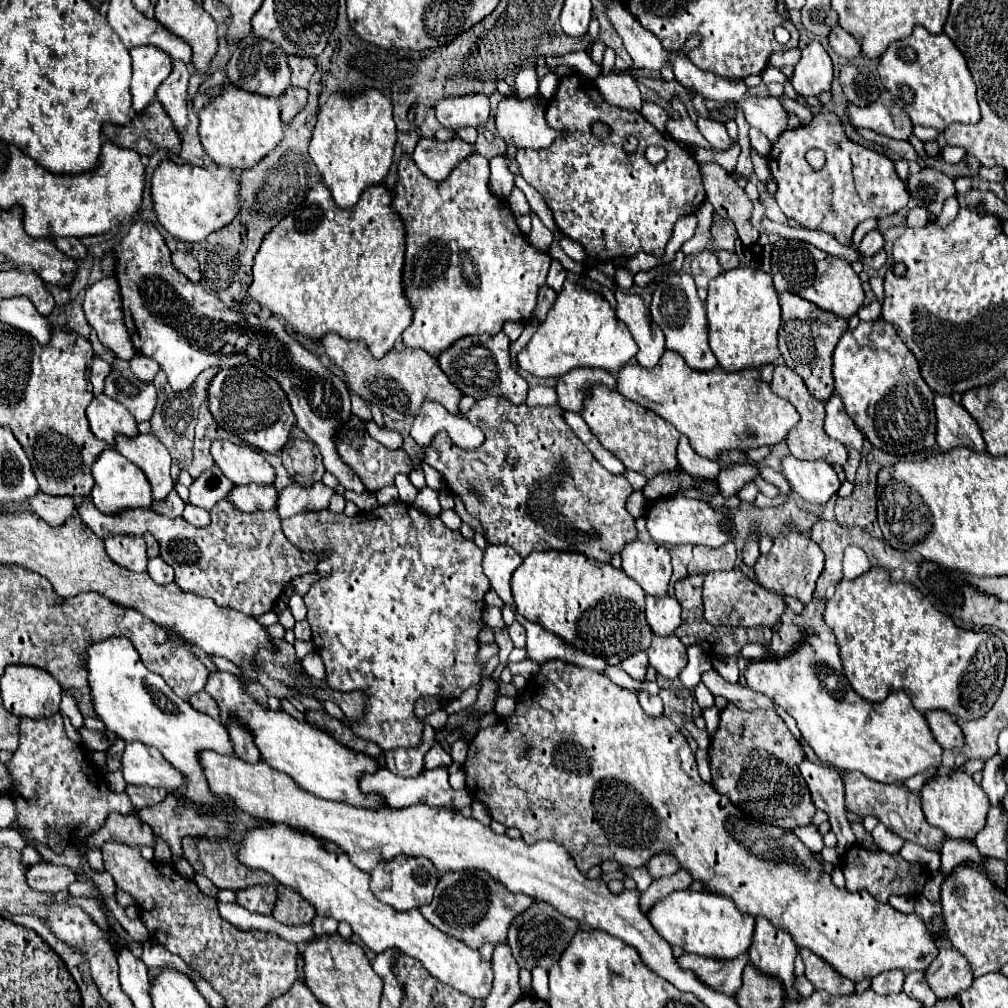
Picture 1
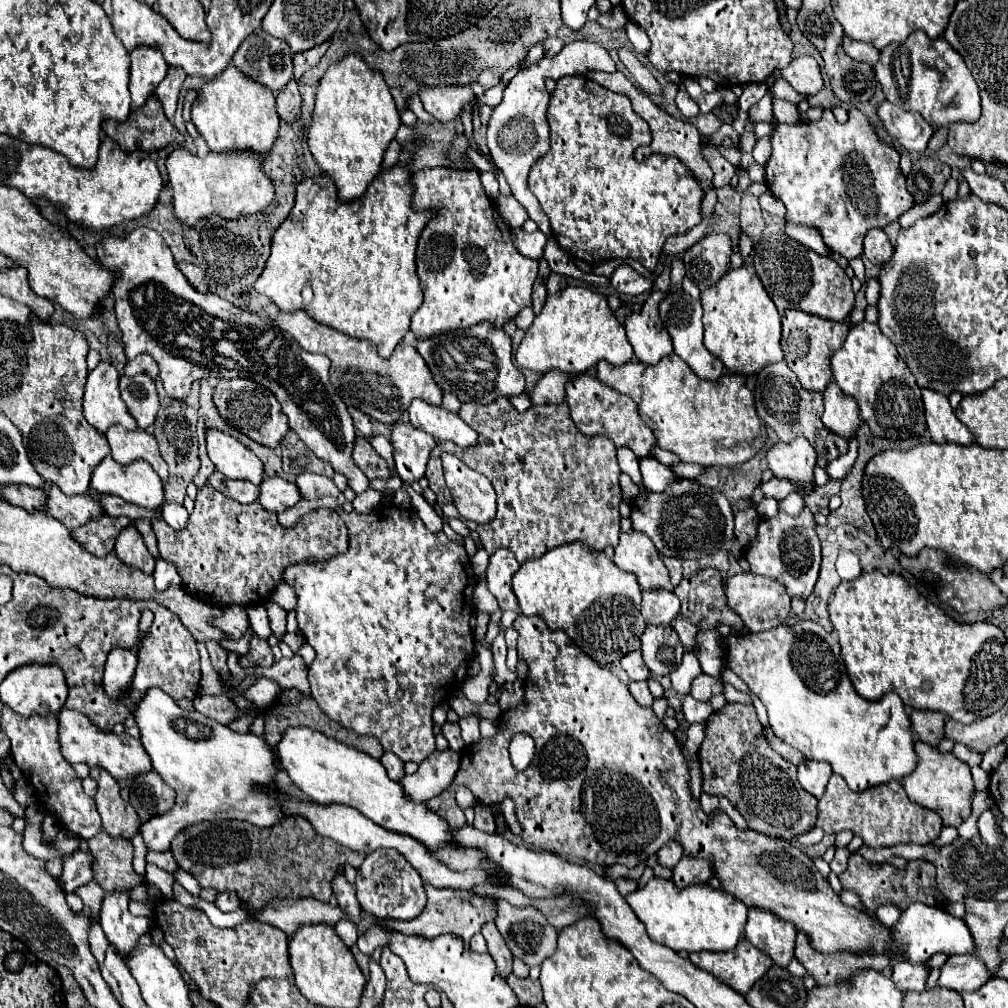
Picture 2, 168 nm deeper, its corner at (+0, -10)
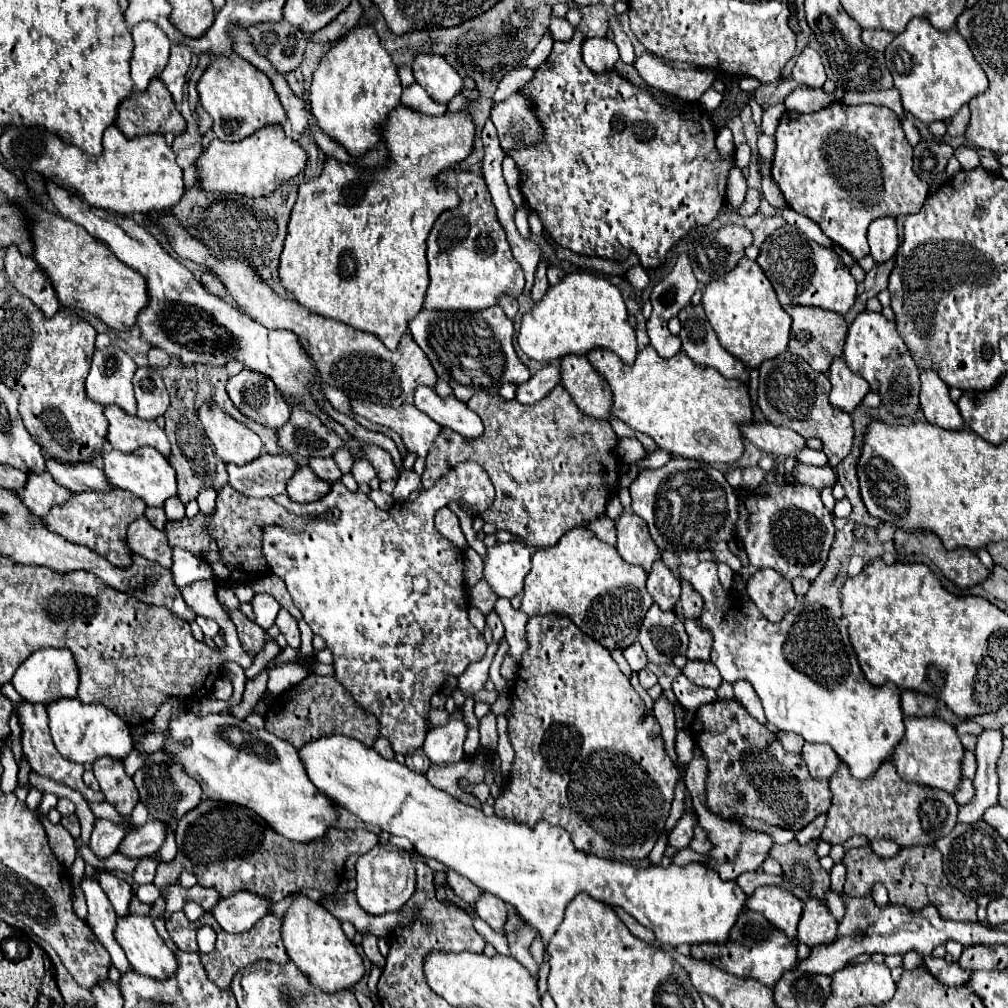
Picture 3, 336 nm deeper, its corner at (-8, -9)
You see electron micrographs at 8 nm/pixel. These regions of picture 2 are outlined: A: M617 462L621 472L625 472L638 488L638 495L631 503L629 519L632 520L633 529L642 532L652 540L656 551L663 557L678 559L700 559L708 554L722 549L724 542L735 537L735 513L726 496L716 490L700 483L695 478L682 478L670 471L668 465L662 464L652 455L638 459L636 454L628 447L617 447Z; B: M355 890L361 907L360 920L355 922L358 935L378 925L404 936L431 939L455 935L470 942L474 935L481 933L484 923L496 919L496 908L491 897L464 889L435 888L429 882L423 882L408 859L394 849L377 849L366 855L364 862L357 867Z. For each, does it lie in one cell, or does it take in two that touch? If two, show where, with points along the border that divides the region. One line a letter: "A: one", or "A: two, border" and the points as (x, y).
A: two, border (639, 459), (638, 468), (641, 480), (648, 490), (663, 491), (679, 478)
B: two, border (423, 882), (425, 906), (420, 913), (410, 919), (379, 918), (365, 910), (361, 911)

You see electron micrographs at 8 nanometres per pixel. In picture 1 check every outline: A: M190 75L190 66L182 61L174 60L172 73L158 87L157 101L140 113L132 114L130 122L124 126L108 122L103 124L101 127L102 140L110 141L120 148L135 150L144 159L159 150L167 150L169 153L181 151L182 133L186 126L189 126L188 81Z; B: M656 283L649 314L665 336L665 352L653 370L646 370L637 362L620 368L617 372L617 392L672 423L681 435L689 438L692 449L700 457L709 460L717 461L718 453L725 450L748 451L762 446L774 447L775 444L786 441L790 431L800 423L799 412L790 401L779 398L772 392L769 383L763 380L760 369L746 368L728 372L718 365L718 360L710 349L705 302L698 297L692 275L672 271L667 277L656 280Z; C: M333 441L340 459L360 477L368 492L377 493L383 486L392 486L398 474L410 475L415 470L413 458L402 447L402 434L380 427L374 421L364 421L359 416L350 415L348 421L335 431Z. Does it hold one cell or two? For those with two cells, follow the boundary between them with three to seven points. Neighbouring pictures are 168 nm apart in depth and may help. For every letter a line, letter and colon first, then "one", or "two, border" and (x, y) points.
A: two, border (157, 101), (170, 119), (181, 136)
B: two, border (665, 349), (675, 350), (694, 369), (704, 370), (718, 365)
C: two, border (367, 421), (366, 429), (376, 440), (391, 449), (402, 448)

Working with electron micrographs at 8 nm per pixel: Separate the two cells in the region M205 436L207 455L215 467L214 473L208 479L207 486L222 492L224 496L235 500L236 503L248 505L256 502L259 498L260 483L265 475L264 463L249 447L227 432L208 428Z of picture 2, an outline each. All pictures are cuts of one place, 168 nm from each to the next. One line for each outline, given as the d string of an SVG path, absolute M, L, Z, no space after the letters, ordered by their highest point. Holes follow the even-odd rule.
M208 428L205 436L207 455L215 471L233 480L261 483L265 475L264 463L249 447L235 436L216 428Z
M214 471L209 477L207 486L222 492L224 496L235 500L236 503L245 505L256 502L260 493L260 484L254 484L248 480L233 480L218 471Z

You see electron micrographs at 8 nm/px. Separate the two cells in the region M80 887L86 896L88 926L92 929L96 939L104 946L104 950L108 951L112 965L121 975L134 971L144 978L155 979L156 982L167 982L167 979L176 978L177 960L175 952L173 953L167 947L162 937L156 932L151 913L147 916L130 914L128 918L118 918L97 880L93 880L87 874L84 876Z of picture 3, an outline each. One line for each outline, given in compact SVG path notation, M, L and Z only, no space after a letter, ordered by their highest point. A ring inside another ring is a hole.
M90 875L84 876L80 887L88 907L86 921L93 935L104 946L104 950L108 951L112 965L121 973L121 975L130 973L132 966L124 953L124 950L116 941L115 931L118 916L113 911L107 895L99 885L97 880L90 878Z
M128 915L128 918L118 918L116 924L116 941L126 954L132 970L144 978L155 979L156 982L167 982L167 979L176 978L177 960L175 952L171 951L162 937L156 932L152 923L153 915L136 916Z

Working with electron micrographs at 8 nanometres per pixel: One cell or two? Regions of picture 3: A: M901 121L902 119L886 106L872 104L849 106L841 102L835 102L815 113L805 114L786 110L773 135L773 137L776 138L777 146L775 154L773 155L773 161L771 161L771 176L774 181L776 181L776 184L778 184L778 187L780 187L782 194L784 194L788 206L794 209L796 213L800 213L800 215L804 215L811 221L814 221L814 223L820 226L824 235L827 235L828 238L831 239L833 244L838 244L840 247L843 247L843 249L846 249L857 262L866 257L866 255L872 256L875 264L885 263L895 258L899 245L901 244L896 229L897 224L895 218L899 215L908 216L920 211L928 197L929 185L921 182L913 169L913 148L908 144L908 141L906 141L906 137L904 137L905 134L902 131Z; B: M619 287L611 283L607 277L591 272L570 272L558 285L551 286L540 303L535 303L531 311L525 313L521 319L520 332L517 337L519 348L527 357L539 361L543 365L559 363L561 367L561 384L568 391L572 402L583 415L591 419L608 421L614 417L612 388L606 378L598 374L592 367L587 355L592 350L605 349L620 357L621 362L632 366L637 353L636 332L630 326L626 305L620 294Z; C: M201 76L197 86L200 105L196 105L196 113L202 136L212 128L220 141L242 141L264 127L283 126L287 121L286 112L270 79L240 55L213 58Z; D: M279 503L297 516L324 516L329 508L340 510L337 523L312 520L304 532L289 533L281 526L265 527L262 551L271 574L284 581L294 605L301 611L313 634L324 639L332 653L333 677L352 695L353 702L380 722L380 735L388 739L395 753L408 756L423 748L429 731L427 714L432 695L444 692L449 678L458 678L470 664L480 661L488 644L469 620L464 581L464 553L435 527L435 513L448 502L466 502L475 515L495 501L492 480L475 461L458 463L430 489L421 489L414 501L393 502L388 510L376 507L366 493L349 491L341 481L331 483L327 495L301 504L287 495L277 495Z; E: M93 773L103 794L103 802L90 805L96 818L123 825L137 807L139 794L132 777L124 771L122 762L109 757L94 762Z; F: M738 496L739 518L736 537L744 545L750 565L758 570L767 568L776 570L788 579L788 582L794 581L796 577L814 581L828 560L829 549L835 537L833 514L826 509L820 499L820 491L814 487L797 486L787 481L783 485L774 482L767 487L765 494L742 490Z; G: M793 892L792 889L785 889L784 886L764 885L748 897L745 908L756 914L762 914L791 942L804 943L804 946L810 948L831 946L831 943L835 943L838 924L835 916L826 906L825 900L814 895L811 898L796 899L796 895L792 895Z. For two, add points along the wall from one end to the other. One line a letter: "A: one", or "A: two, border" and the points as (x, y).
A: two, border (894, 218), (883, 216), (875, 218), (869, 224), (866, 231), (869, 254)
B: two, border (586, 356), (568, 354), (558, 362)
C: two, border (199, 105), (211, 118), (211, 127)
D: one
E: two, border (104, 800), (115, 810), (124, 820)
F: one
G: two, border (804, 899), (801, 917), (798, 921), (797, 941)

